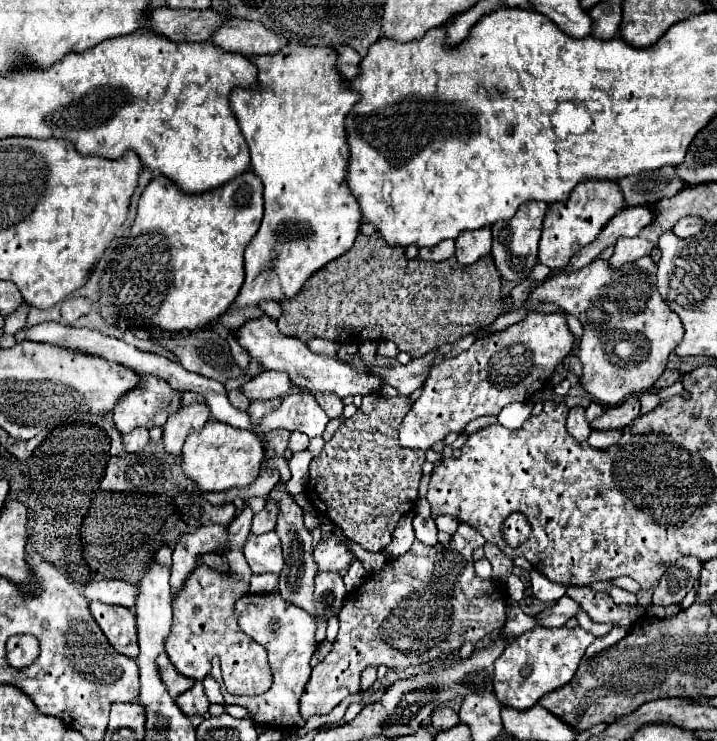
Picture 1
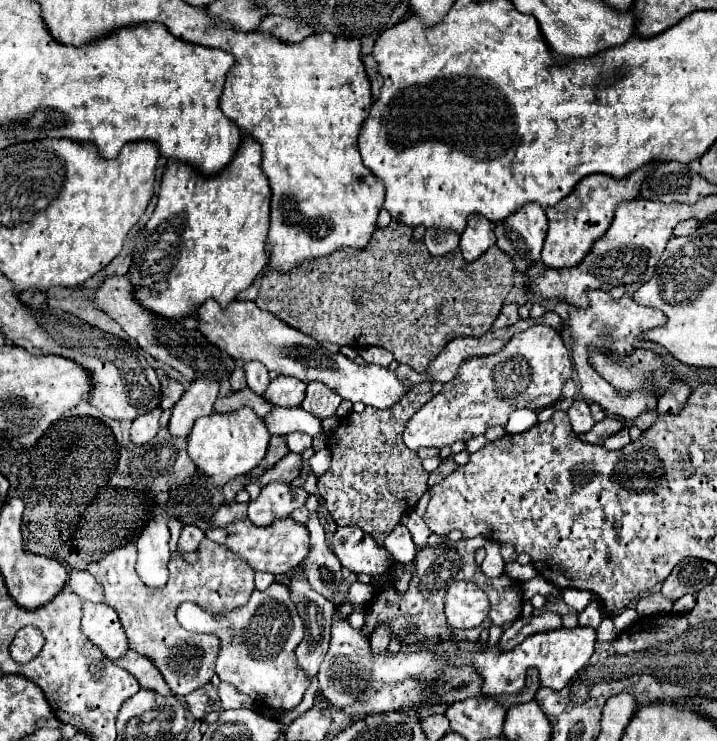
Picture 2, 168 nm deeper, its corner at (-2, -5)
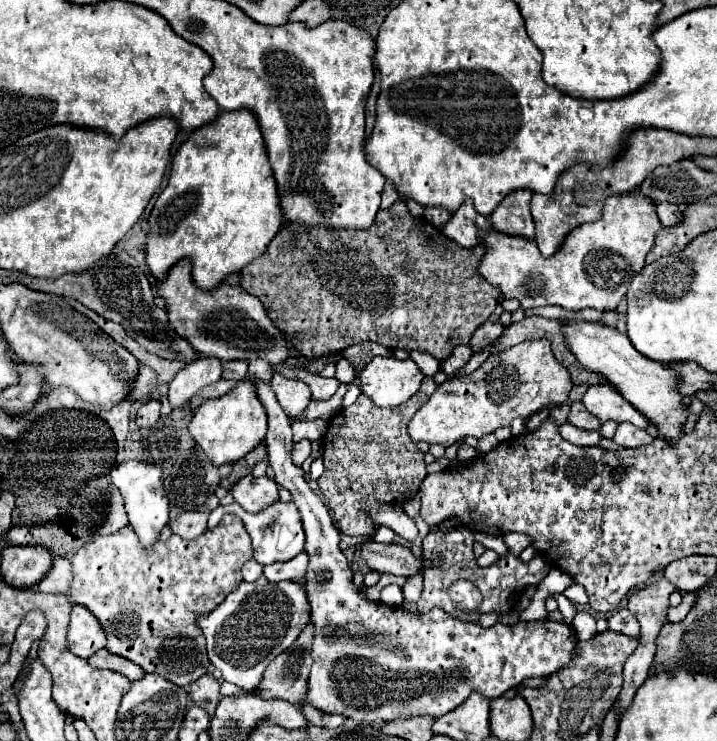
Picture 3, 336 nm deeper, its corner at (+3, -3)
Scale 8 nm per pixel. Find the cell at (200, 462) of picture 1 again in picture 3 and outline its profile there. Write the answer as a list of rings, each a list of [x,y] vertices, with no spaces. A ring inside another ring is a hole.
[[[241,380],[221,398],[209,398],[203,402],[189,422],[189,432],[215,466],[243,458],[259,442],[263,442],[267,434],[267,412],[259,402],[255,384],[251,380]]]

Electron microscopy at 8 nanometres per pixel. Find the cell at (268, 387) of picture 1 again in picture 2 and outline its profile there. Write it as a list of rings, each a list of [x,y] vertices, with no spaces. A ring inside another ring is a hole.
[[[278,376],[270,380],[264,392],[264,400],[268,400],[274,406],[296,406],[296,404],[302,404],[304,388],[306,384],[292,376]]]

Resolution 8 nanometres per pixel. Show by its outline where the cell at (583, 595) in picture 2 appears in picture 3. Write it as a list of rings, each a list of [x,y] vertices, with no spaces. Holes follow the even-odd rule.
[[[571,584],[563,594],[565,594],[573,604],[586,604],[588,602],[585,588],[583,588],[581,584]]]

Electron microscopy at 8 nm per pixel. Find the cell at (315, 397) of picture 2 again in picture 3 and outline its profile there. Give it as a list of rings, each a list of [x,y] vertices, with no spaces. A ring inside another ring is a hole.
[[[279,364],[279,366],[273,366],[275,372],[287,376],[287,378],[297,378],[297,380],[303,380],[311,392],[313,392],[313,398],[319,398],[319,400],[327,400],[335,394],[335,390],[339,388],[339,380],[337,378],[321,378],[317,374],[311,374],[309,370],[305,368],[289,368],[287,364]]]

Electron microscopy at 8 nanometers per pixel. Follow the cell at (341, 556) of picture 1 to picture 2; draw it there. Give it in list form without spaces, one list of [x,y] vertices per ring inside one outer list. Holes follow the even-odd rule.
[[[342,526],[334,532],[332,552],[340,560],[342,568],[354,574],[362,572],[374,576],[392,568],[392,558],[384,546],[376,546],[368,534],[354,526]]]

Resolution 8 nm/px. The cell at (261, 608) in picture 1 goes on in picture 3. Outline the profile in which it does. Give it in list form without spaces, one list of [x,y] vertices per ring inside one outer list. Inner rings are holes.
[[[265,576],[255,582],[241,582],[211,614],[199,618],[207,638],[211,664],[221,670],[223,680],[253,692],[269,662],[287,650],[309,622],[305,586],[299,582],[269,582]]]

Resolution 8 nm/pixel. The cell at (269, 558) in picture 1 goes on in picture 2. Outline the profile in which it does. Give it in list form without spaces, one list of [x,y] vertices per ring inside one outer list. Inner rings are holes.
[[[248,518],[228,524],[224,528],[208,528],[208,538],[232,550],[240,560],[244,560],[254,572],[270,572],[270,574],[286,574],[294,570],[308,554],[308,530],[306,526],[294,522],[292,518],[272,524],[268,528],[256,528]]]

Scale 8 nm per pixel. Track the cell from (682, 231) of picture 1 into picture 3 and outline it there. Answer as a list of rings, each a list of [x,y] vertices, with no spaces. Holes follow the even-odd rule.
[[[657,202],[655,204],[655,212],[657,212],[657,216],[659,216],[663,226],[675,226],[677,222],[681,222],[681,208],[677,204]]]

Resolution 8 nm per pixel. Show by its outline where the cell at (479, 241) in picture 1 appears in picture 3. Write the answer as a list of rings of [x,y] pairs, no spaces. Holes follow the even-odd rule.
[[[465,200],[459,206],[459,210],[453,212],[453,216],[447,220],[447,224],[443,226],[443,232],[449,238],[453,238],[459,246],[473,248],[481,242],[481,238],[477,236],[479,228],[489,228],[489,222],[485,220],[485,216],[475,212],[471,200]]]

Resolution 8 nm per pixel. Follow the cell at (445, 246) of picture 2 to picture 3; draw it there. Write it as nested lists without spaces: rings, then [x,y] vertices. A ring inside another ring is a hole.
[[[427,206],[425,208],[425,218],[431,224],[435,224],[437,228],[441,228],[447,222],[447,218],[451,218],[451,212],[445,210],[445,208],[439,208],[439,206]]]

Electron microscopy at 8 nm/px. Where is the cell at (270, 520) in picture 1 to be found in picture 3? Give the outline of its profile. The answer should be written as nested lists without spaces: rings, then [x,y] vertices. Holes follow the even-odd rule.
[[[251,474],[243,476],[241,480],[237,480],[233,484],[231,496],[247,512],[259,512],[259,510],[263,510],[263,506],[269,506],[271,502],[279,500],[277,482],[273,482],[267,476],[255,478]]]

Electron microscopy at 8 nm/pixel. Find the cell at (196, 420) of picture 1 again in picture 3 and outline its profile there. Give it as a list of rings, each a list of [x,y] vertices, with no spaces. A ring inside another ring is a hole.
[[[197,358],[187,364],[177,376],[169,382],[169,402],[173,408],[185,408],[187,400],[195,396],[207,384],[213,384],[221,378],[221,360],[219,358]]]

